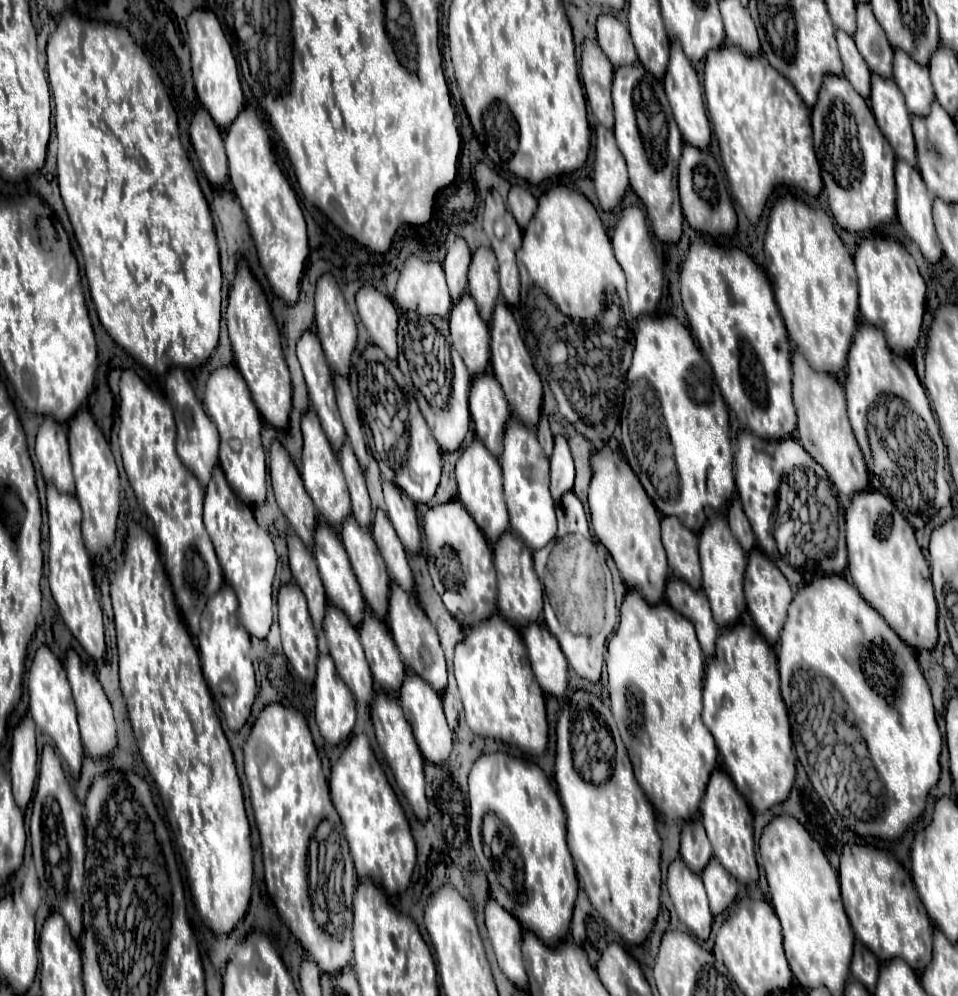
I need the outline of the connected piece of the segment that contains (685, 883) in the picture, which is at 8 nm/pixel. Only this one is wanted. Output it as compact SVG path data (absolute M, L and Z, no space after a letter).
M675 859L669 865L667 889L677 917L697 939L705 941L711 933L713 915L709 911L709 901L701 877L689 871L681 859Z

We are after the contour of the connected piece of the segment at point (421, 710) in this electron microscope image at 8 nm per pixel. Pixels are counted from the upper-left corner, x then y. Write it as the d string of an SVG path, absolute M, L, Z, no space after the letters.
M407 673L405 681L401 685L401 691L399 691L399 703L403 707L407 723L413 729L413 735L415 735L415 741L417 741L417 747L419 747L421 755L429 763L443 765L447 761L447 757L449 757L453 739L451 739L451 731L447 727L447 719L445 719L445 713L443 713L441 697L421 677L417 677L415 673Z

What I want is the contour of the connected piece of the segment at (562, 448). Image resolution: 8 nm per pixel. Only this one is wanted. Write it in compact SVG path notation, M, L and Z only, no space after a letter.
M555 437L555 447L553 447L553 455L549 457L549 463L551 463L549 465L551 497L559 501L563 493L573 489L573 479L575 479L575 465L565 437Z

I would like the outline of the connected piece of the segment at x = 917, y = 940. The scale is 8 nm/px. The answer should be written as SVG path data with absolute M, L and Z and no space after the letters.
M845 845L839 883L853 933L877 961L887 963L893 957L901 957L917 973L931 963L933 925L915 893L909 873L889 853L865 845Z

